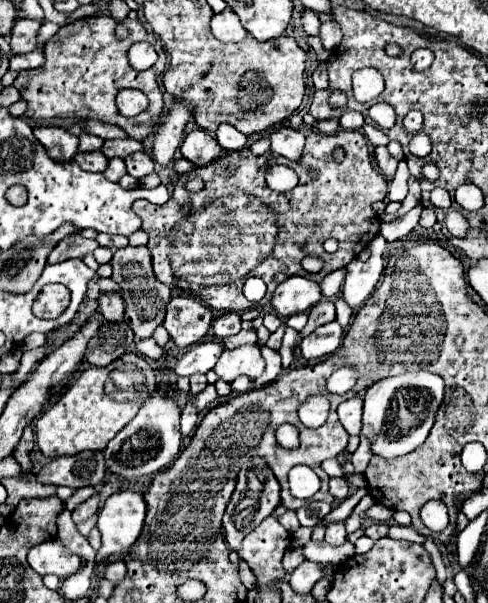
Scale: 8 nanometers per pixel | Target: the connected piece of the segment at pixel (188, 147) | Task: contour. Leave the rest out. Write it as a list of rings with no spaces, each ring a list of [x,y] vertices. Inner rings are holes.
[[[195,130],[189,132],[181,144],[181,154],[183,158],[187,158],[189,162],[193,162],[193,166],[205,166],[209,162],[215,162],[219,158],[219,154],[223,152],[223,148],[217,144],[217,140],[205,132],[205,130]]]

